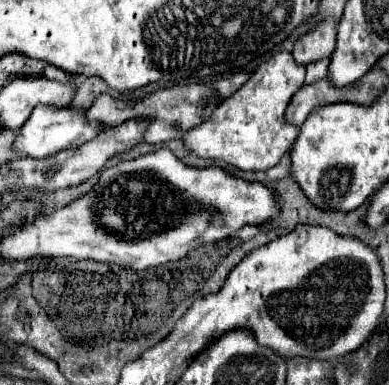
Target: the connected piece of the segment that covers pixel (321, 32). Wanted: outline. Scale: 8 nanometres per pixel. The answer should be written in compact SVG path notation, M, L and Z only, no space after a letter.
M325 19L315 29L301 35L295 41L291 53L299 65L315 63L333 53L335 41L337 41L337 23L333 19Z

